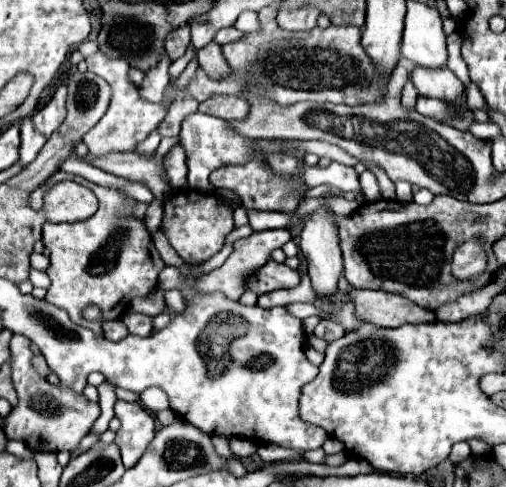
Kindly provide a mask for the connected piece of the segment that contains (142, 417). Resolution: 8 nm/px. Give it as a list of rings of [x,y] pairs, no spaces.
[[[127,401],[115,403],[115,417],[121,421],[115,443],[121,451],[123,465],[129,469],[141,459],[149,441],[153,441],[155,417],[139,403],[127,403]]]

